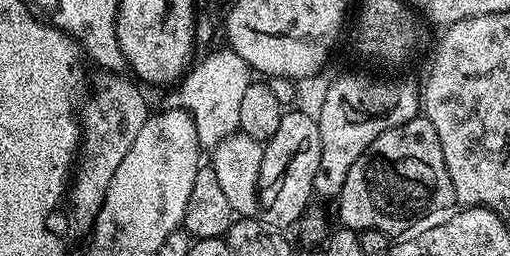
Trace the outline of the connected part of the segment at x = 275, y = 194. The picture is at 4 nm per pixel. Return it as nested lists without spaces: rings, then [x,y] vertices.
[[[287,110],[276,133],[262,148],[258,174],[257,218],[275,229],[293,228],[315,198],[314,182],[320,165],[320,129],[313,114]]]

